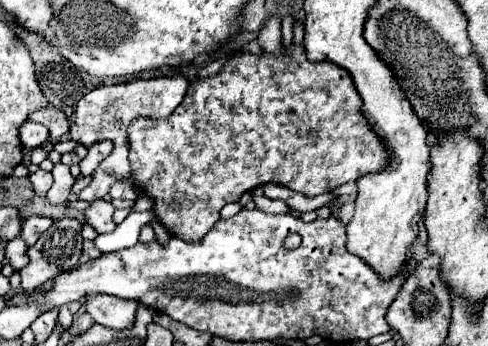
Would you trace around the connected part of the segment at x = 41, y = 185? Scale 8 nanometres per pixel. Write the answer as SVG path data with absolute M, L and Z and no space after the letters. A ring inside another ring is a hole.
M38 170L34 174L30 174L30 182L32 182L32 188L36 194L46 194L48 192L48 186L50 186L50 178L52 174L50 172L44 172L44 170Z

